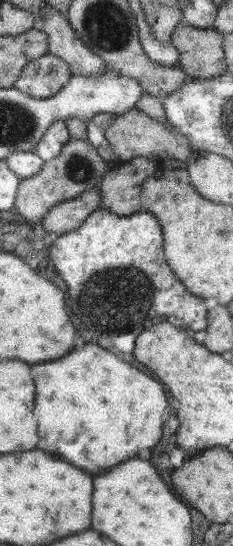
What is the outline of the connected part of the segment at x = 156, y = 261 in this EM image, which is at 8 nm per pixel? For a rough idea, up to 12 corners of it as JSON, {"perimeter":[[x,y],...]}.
{"perimeter":[[100,207],[48,258],[99,337],[207,327],[149,212]]}

